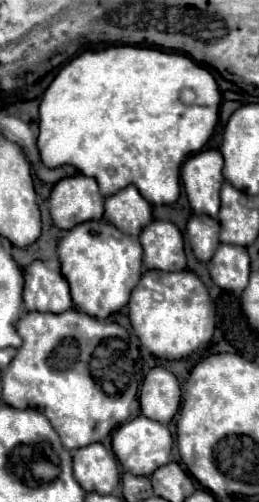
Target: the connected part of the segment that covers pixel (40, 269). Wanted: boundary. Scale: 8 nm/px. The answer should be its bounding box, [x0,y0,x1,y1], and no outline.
[24,261,72,313]

